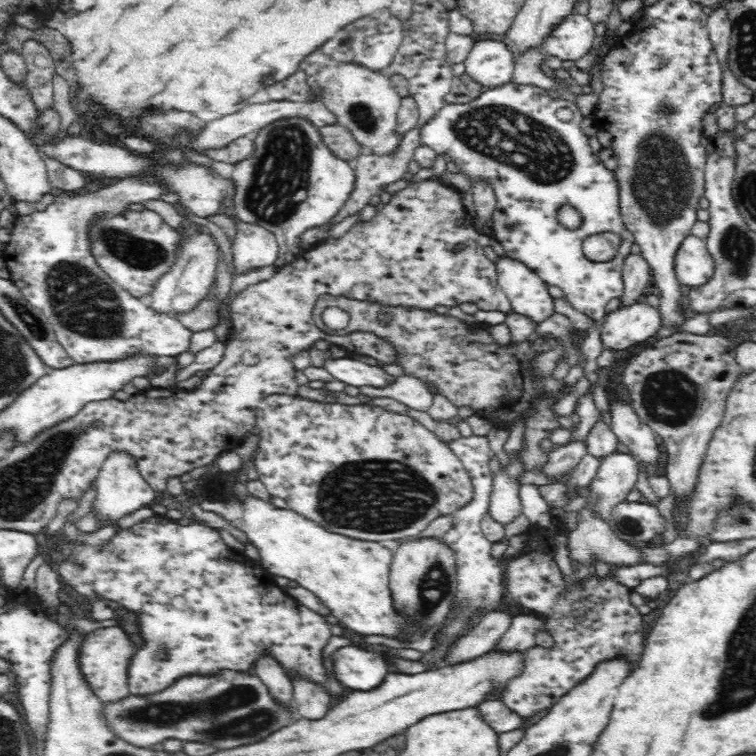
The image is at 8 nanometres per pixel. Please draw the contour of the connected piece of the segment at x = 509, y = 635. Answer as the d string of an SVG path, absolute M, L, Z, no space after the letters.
M532 614L516 616L510 630L503 635L503 640L494 649L526 651L535 645L536 636L545 631L545 622L540 618L534 618Z

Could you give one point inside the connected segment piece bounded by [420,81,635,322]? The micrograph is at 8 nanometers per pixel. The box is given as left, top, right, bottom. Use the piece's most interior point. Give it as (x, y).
(511, 138)

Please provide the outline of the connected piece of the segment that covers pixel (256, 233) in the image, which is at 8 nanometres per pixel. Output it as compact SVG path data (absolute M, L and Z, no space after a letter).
M237 221L237 235L232 242L234 276L244 276L275 265L281 250L276 235L263 226Z

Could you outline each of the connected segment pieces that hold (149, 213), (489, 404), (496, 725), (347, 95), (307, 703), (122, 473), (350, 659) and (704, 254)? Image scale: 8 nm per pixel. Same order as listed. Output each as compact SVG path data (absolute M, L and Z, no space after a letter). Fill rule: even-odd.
M124 209L122 213L115 216L106 216L104 218L96 218L90 224L90 245L91 252L97 264L114 283L122 286L132 296L136 298L144 298L153 289L153 286L162 275L165 274L174 260L176 260L177 242L180 239L180 232L177 228L170 226L164 219L153 210L143 209L142 211L134 211Z
M332 295L320 296L313 307L313 321L317 327L321 327L322 312L325 308L338 306L350 312L352 320L350 326L346 330L336 330L336 335L346 335L348 330L376 330L376 335L386 339L395 347L395 354L398 360L393 364L401 366L403 374L419 378L426 388L438 397L444 397L458 408L470 408L476 416L483 416L494 426L509 429L516 424L522 422L524 427L523 442L524 449L517 453L517 460L526 471L540 470L550 462L550 450L542 447L544 440L550 440L550 436L561 428L560 414L557 414L555 406L562 400L571 387L566 385L566 380L554 377L552 373L549 376L538 377L534 373L532 362L534 358L543 352L539 352L536 348L532 348L532 341L514 342L504 345L498 343L490 331L490 326L474 321L468 323L460 318L452 315L442 315L434 309L432 310L396 310L394 314L384 314L382 306L372 306L372 301L366 302L348 302L348 298L338 298ZM382 322L391 322L390 326L382 325Z
M496 698L486 700L476 707L480 709L480 713L484 715L488 724L499 734L524 728L524 726L528 726L528 722L532 722L531 717L517 716L516 712L511 712L507 706L501 704L500 700Z
M346 64L326 80L328 84L321 92L321 101L364 150L378 157L394 153L400 144L396 126L402 97L393 88L390 76L383 71L365 68L364 65Z
M292 679L294 685L293 704L298 716L316 720L325 716L330 710L332 697L320 684L312 680Z
M114 452L104 461L104 466L98 473L98 498L96 498L96 508L100 514L108 518L120 518L128 512L134 512L138 508L146 507L156 498L155 490L150 487L150 483L141 476L135 460L125 452Z
M350 643L331 655L334 675L341 685L353 691L369 691L380 686L388 673L384 657Z
M692 234L684 237L679 244L674 266L674 273L681 284L699 287L712 278L714 270L705 239Z

